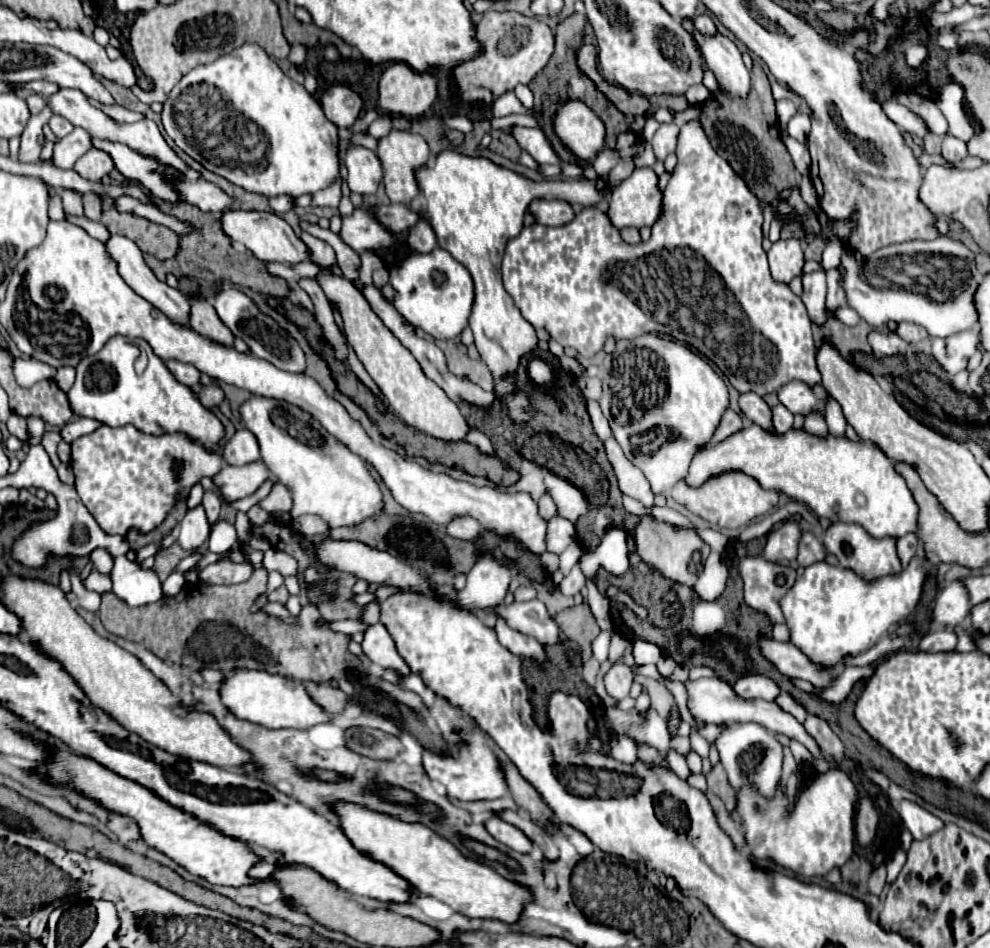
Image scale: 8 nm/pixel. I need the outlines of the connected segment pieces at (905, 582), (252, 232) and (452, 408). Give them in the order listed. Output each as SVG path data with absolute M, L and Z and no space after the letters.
M916 556L898 576L884 576L874 582L866 582L842 566L830 566L826 562L810 564L780 600L790 644L806 654L818 668L834 668L846 656L858 656L872 648L898 622L914 612L926 578L926 570L920 568L922 560L924 558Z
M230 210L224 212L222 228L226 236L234 242L244 244L258 260L262 262L282 262L282 264L300 264L310 258L308 246L294 234L294 230L284 222L280 216L272 212L244 212L244 210Z
M320 266L320 272L316 274L314 280L324 290L330 306L338 308L344 322L344 334L346 334L348 344L354 348L366 372L378 384L382 394L388 398L398 418L404 424L432 438L446 440L446 442L464 440L466 434L470 432L470 426L460 414L460 408L452 400L446 400L446 394L442 392L442 388L438 388L438 384L426 378L418 360L414 360L412 352L406 346L402 346L402 342L382 324L382 320L378 320L370 304L366 304L366 298L362 296L362 292L350 280L332 274L332 270L324 266Z

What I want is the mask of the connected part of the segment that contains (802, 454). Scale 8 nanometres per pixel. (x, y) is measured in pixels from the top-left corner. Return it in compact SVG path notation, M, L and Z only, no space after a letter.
M752 424L750 428L744 428L714 446L700 448L692 458L692 464L684 480L690 488L698 488L708 478L720 476L722 472L744 472L756 478L762 488L778 490L794 500L802 500L818 516L824 516L832 522L852 522L862 526L872 538L900 538L906 532L918 530L918 506L914 504L914 498L906 488L906 482L902 480L902 476L894 472L894 462L888 456L884 456L884 452L872 442L852 442L844 436L836 438L830 434L826 438L818 438L810 436L806 430L794 428L786 434L770 434Z

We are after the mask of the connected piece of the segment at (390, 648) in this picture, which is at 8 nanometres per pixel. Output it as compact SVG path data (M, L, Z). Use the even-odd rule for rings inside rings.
M374 624L374 626L366 628L364 640L362 640L362 650L374 664L378 664L386 670L394 670L400 678L406 678L410 674L408 664L398 654L392 636L386 632L386 628L382 624Z

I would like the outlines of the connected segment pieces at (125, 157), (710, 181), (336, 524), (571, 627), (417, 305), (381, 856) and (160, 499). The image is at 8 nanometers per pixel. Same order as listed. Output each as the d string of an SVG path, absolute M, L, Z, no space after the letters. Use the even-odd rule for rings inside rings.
M94 138L92 144L96 148L102 148L104 152L108 152L116 164L116 170L122 172L130 182L138 182L140 186L150 190L152 196L156 196L160 200L178 202L178 196L170 184L170 178L176 176L176 172L172 168L166 168L166 166L158 164L156 160L126 148L124 144L114 144L108 140L98 140L98 138Z
M697 119L688 121L680 128L676 158L678 158L678 162L676 162L676 166L672 170L670 182L668 182L666 190L662 192L660 218L654 222L652 236L650 236L648 242L640 242L640 244L634 244L634 246L626 244L620 238L620 232L610 224L610 220L606 220L606 214L602 210L598 210L598 208L582 208L582 212L578 212L574 216L574 220L570 220L568 224L562 224L562 226L532 224L528 228L524 228L520 232L520 236L510 240L510 244L506 246L506 252L502 256L502 280L504 280L506 292L512 296L514 304L520 310L520 314L534 328L544 328L564 348L566 346L576 348L578 354L584 356L584 358L592 358L594 354L598 354L608 336L612 336L618 342L618 340L638 338L638 336L642 336L646 332L660 332L660 334L672 336L674 340L682 340L682 342L690 344L702 356L712 360L728 376L730 384L738 392L756 392L760 396L766 396L766 394L778 392L784 384L788 384L792 380L818 384L820 382L820 372L818 372L818 366L816 366L816 344L812 340L812 322L810 322L810 316L808 316L806 306L802 304L802 300L786 284L778 284L778 282L770 280L768 258L766 258L766 252L762 250L762 220L764 218L762 218L762 208L758 208L758 200L754 200L754 194L746 188L744 180L736 176L736 172L730 168L730 164L726 164L726 160L722 160L714 152L714 148L710 146L710 142L708 142L708 138L706 138L706 134ZM634 270L642 270L642 282L648 282L648 306L644 304L644 300L634 298L634 294L630 294L628 288L624 286L624 282L634 282L634 278L628 276Z
M252 396L242 404L240 414L246 428L258 438L262 462L290 490L294 498L292 516L316 514L328 528L340 528L356 526L382 512L382 490L370 476L366 462L334 438L312 414L284 400L264 396Z
M582 602L578 606L562 610L560 614L554 616L554 620L558 622L562 634L580 646L580 658L582 660L590 658L592 656L590 644L600 632L600 628L590 612L590 606L586 602Z
M434 248L428 254L416 254L390 272L390 284L396 288L396 310L414 326L436 340L458 336L468 326L474 302L474 284L470 272L446 250Z
M344 802L336 804L334 812L338 814L342 830L356 850L368 854L376 862L386 864L392 872L408 880L418 892L442 900L458 914L468 918L494 918L512 924L520 918L522 904L532 900L526 888L504 880L486 864L464 858L448 840L422 824L404 824L396 818Z
M130 424L120 426L120 428L100 426L92 434L80 436L78 440L72 442L70 466L76 476L78 496L106 534L126 536L130 528L138 530L140 534L148 534L150 530L160 526L164 522L164 518L168 516L168 512L172 510L172 504L176 502L178 492L180 492L180 480L178 480L180 476L174 470L176 464L180 466L180 476L186 476L186 488L192 488L204 476L214 476L214 472L218 472L218 468L222 468L222 456L208 454L202 446L190 442L182 434L150 436L150 434L138 432Z

